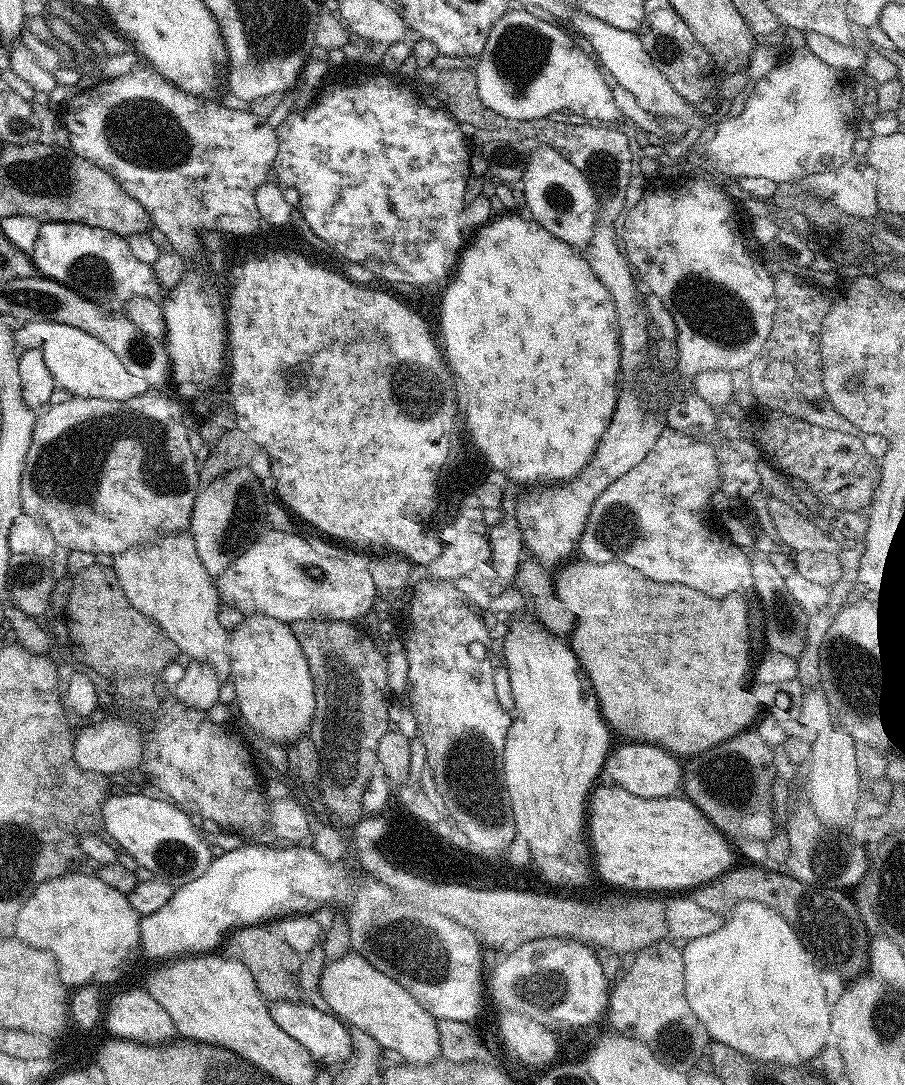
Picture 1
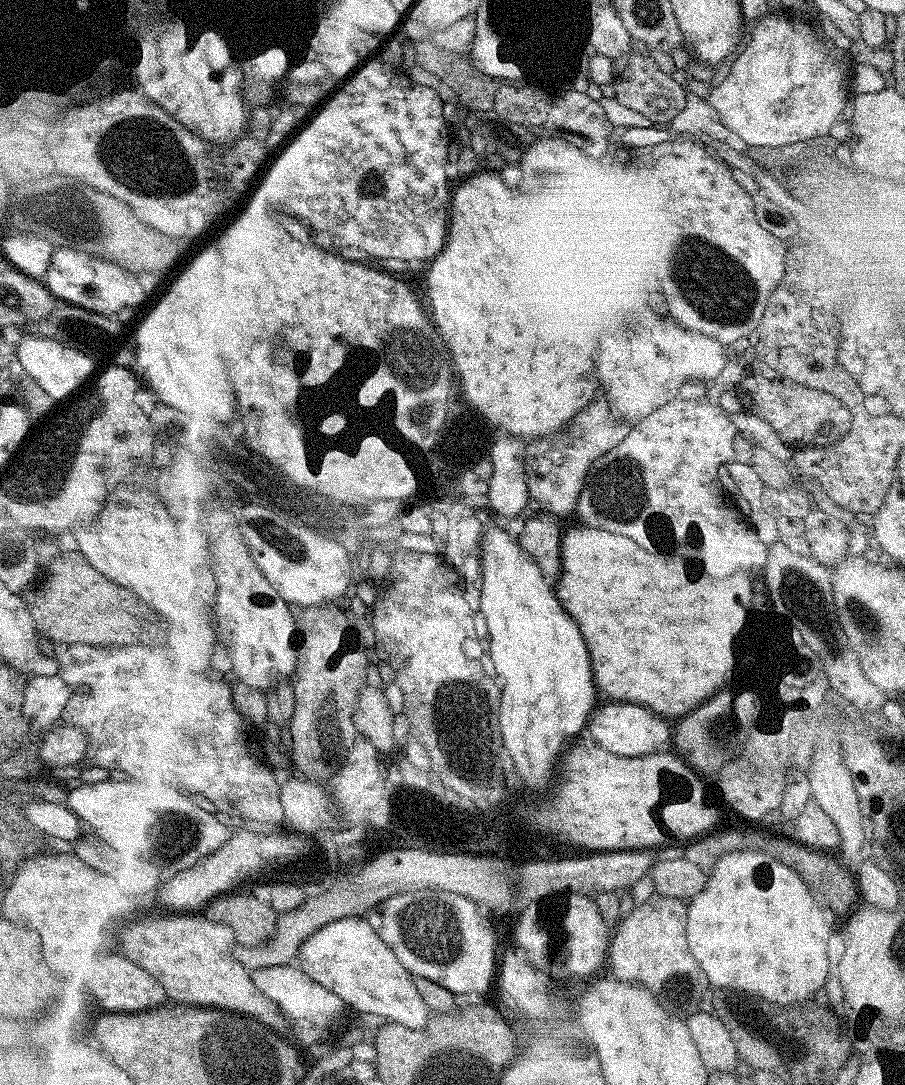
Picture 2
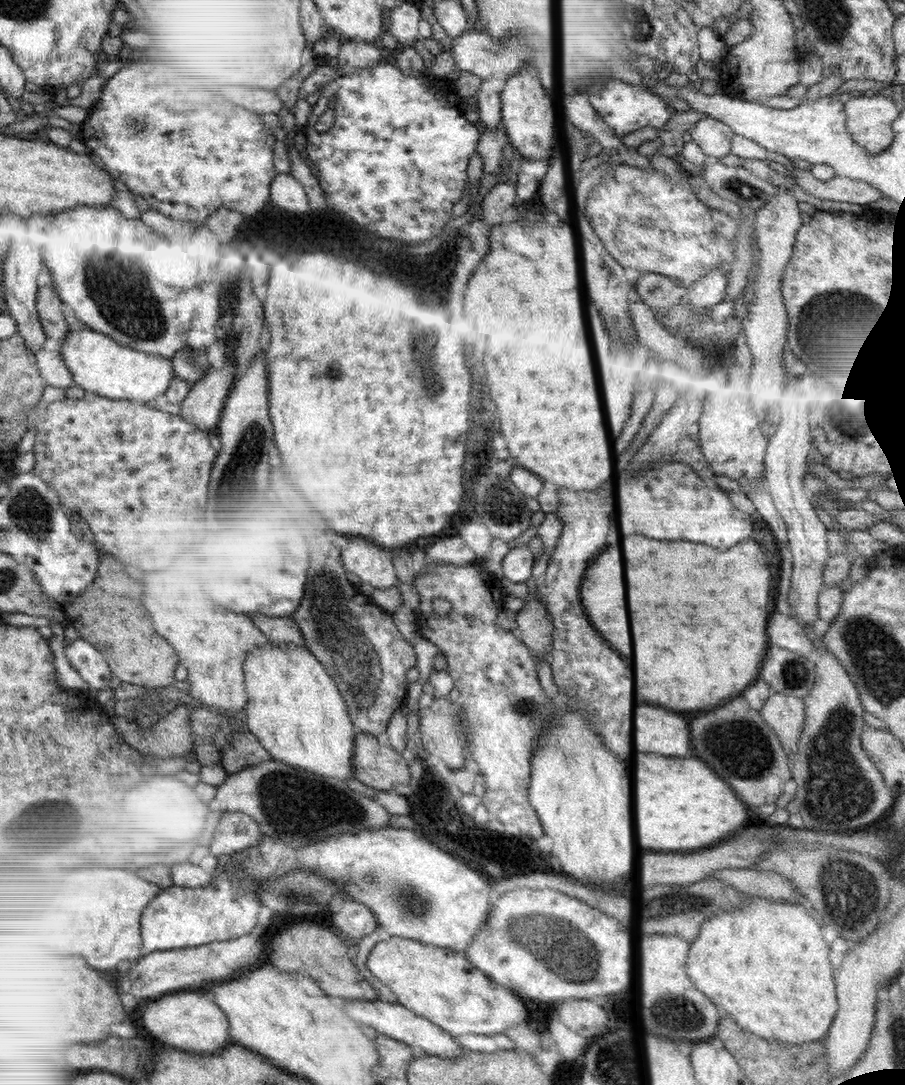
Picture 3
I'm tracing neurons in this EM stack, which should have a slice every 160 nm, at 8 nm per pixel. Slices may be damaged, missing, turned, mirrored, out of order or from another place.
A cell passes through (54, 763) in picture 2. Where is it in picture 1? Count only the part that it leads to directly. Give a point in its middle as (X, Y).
(113, 746)

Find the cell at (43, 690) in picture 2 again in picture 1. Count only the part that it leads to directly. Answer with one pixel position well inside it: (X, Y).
(82, 699)

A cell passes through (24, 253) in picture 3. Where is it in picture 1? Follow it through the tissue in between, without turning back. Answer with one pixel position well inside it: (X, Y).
(38, 384)

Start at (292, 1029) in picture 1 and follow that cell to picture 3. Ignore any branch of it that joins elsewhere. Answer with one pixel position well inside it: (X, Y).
(393, 1020)

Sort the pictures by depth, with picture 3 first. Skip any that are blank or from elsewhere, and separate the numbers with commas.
3, 1, 2

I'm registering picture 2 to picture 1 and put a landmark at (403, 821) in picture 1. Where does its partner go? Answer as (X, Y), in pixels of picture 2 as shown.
(398, 793)

